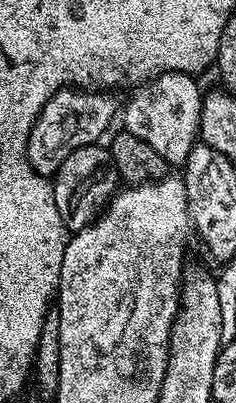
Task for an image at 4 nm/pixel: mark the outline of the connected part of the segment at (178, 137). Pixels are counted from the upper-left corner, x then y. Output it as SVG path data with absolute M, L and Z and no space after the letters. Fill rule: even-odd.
M161 73L152 81L146 81L136 90L129 102L124 102L124 132L143 139L170 166L184 166L193 146L198 144L201 128L201 103L203 89L197 86L198 78L188 73Z

